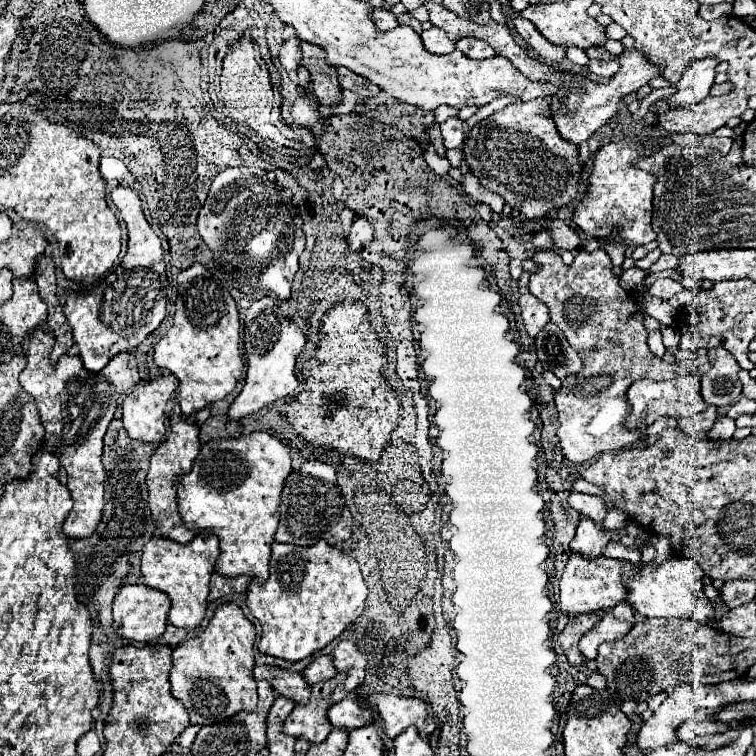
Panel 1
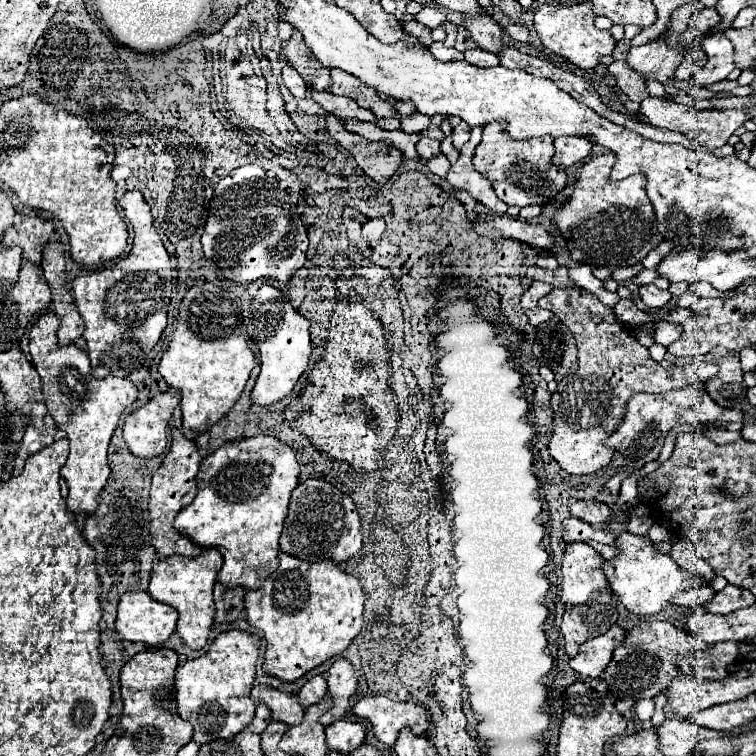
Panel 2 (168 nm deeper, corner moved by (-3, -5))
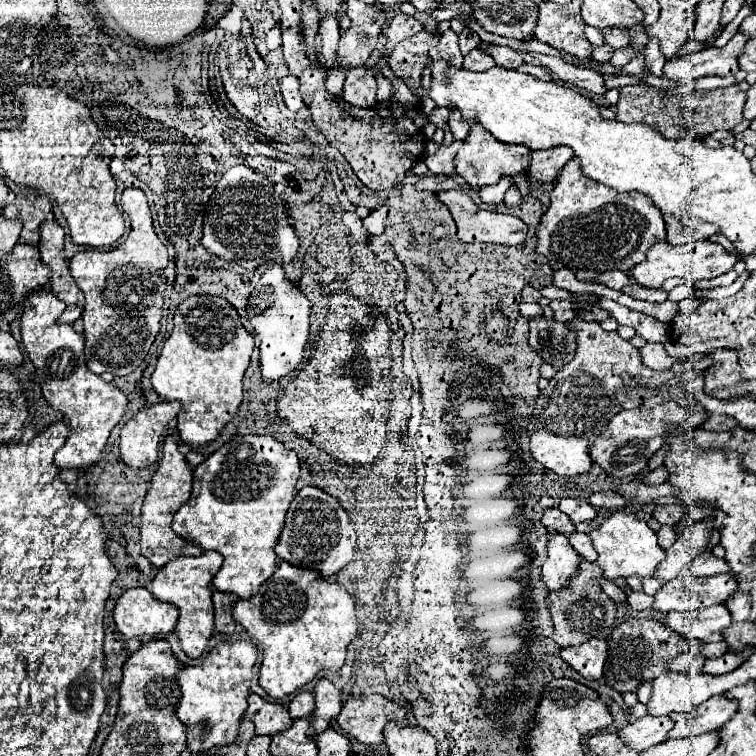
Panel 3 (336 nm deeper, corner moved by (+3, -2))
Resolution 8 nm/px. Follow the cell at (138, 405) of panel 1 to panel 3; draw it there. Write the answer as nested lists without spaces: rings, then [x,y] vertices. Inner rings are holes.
[[[156,403],[150,407],[144,407],[140,413],[136,413],[124,427],[120,433],[120,459],[130,467],[130,469],[146,469],[152,463],[156,463],[158,459],[158,447],[160,447],[160,439],[164,437],[168,423],[178,415],[180,411],[180,403]]]

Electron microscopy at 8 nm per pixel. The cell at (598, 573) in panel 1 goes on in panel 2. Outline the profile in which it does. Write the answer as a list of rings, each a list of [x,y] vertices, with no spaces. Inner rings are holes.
[[[568,544],[562,560],[562,604],[586,604],[594,592],[606,590],[608,580],[602,572],[602,564],[602,556],[590,544]]]

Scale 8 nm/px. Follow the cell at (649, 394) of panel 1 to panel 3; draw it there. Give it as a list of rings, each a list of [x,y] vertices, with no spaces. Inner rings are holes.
[[[674,401],[662,403],[654,409],[630,409],[614,415],[606,427],[606,431],[596,437],[596,441],[588,447],[590,457],[614,479],[624,479],[638,475],[648,459],[662,447],[662,433],[670,427],[670,423],[682,423],[688,417],[688,411]]]

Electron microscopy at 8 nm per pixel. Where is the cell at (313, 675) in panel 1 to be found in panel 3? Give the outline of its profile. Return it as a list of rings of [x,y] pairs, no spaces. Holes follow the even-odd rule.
[[[308,691],[298,693],[290,705],[288,705],[288,713],[292,719],[300,719],[300,717],[308,717],[314,711],[314,695]]]

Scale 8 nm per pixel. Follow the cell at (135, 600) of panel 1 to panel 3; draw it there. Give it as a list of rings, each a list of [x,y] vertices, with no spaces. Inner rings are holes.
[[[144,587],[128,589],[114,607],[114,623],[126,637],[170,633],[178,621],[178,609],[172,603],[154,599]]]

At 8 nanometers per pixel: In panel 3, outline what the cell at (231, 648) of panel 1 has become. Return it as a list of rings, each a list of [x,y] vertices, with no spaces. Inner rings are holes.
[[[230,641],[216,645],[200,665],[180,669],[178,683],[182,699],[176,715],[186,725],[190,753],[202,753],[210,747],[224,747],[236,741],[240,719],[246,713],[256,657],[256,647],[250,641]]]

